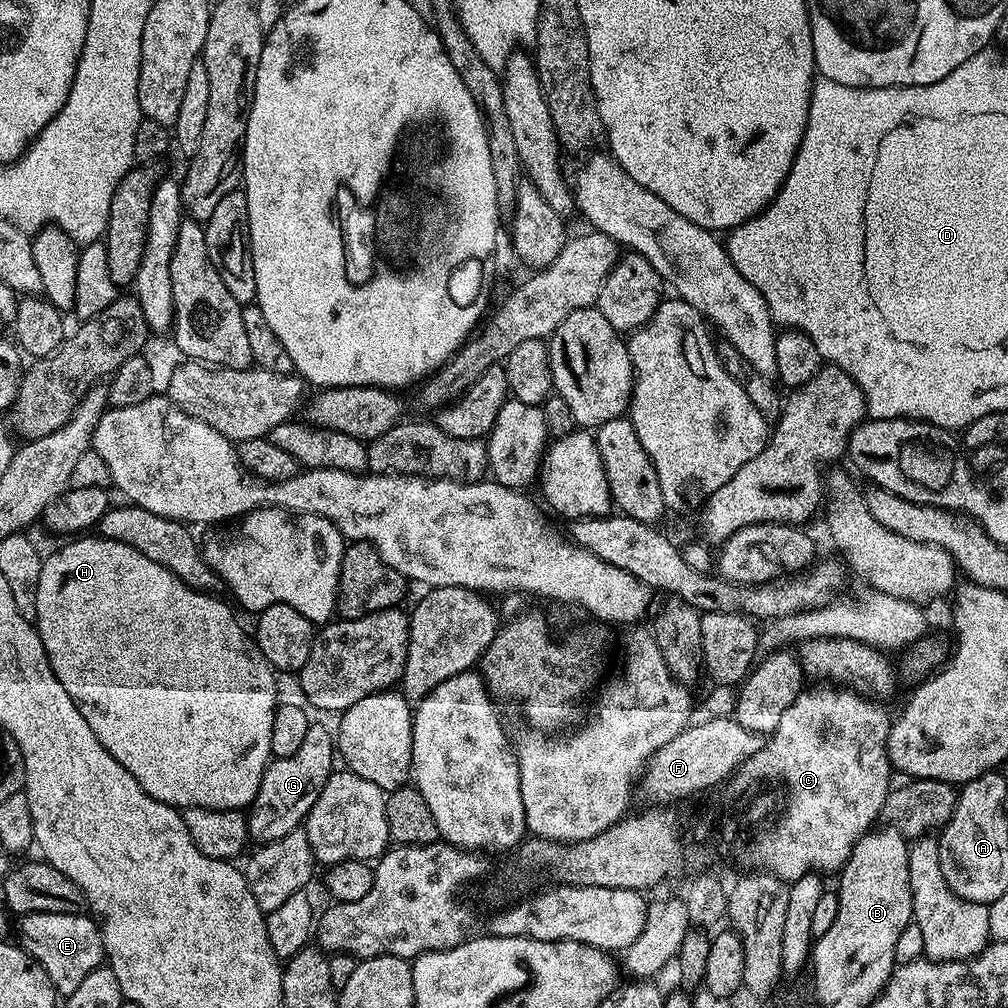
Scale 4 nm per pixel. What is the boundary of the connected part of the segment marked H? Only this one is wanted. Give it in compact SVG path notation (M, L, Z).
M88 534L65 544L68 544L65 548L58 549L52 557L44 560L38 578L34 627L40 633L40 641L46 650L48 661L58 682L62 682L66 694L70 694L82 718L86 718L86 726L94 730L98 742L102 742L106 751L132 775L138 782L138 786L142 786L142 790L150 798L163 804L170 804L177 810L185 808L247 809L259 792L264 769L272 756L270 730L274 730L274 714L278 707L277 673L268 659L261 654L255 639L249 633L247 636L243 626L236 621L236 616L232 613L233 605L223 604L225 602L223 599L187 588L178 577L170 574L170 570L158 566L158 562L150 562L146 554L138 554L138 550L122 542Z

